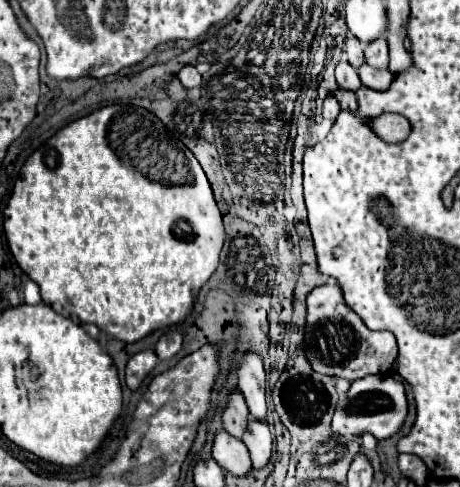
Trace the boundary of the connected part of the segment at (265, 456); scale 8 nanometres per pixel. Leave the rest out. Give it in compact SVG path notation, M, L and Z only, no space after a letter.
M249 417L249 429L243 437L243 443L251 453L253 469L263 469L269 463L273 453L273 435L267 423L261 423L255 417Z

